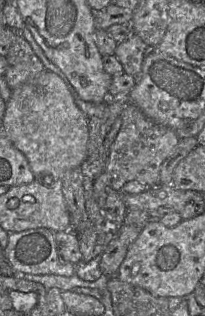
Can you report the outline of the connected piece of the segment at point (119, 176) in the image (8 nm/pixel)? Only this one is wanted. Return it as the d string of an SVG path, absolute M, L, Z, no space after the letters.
M132 103L123 109L121 119L122 126L111 146L106 165L108 187L121 191L123 186L131 181L139 181L150 187L160 186L161 166L180 141L176 131L152 121Z

